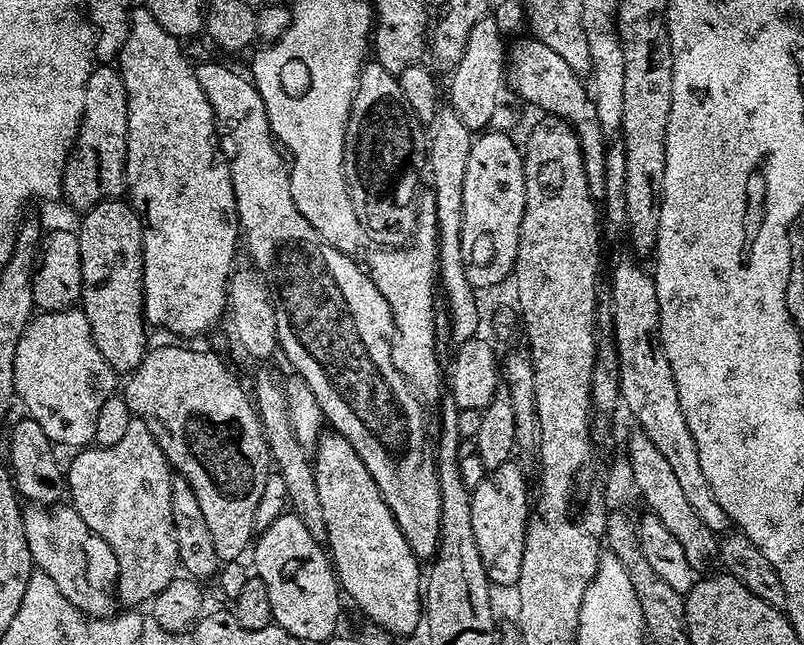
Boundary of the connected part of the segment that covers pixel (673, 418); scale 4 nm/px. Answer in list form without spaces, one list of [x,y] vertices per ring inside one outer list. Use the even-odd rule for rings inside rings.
[[[620,260],[612,272],[612,298],[610,298],[612,322],[611,335],[614,337],[617,358],[620,365],[620,399],[623,407],[637,420],[639,431],[645,432],[658,446],[662,458],[674,470],[682,491],[686,494],[694,514],[710,526],[717,534],[729,531],[730,521],[726,510],[718,506],[702,474],[702,462],[698,462],[698,446],[686,426],[686,414],[682,414],[682,402],[678,402],[678,386],[670,370],[670,362],[660,342],[660,311],[656,278],[651,271],[639,268],[637,261]]]

